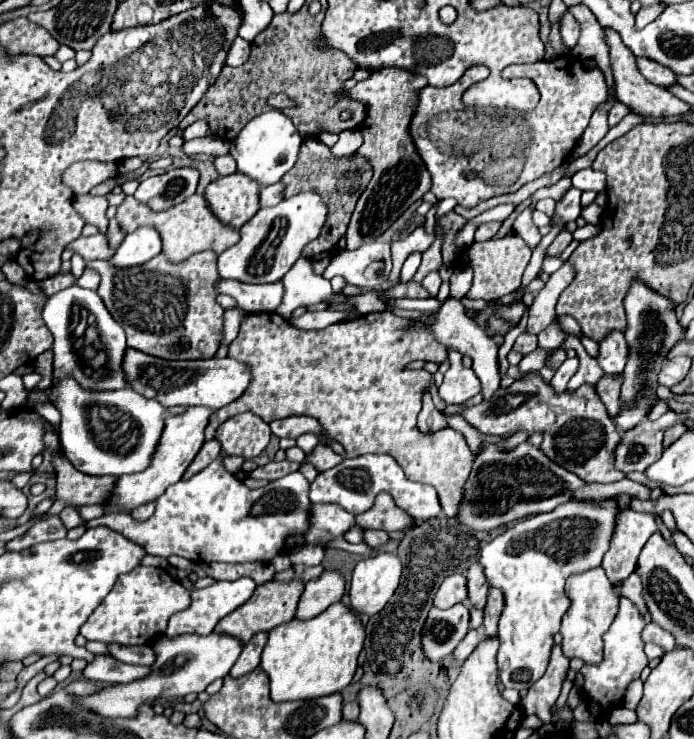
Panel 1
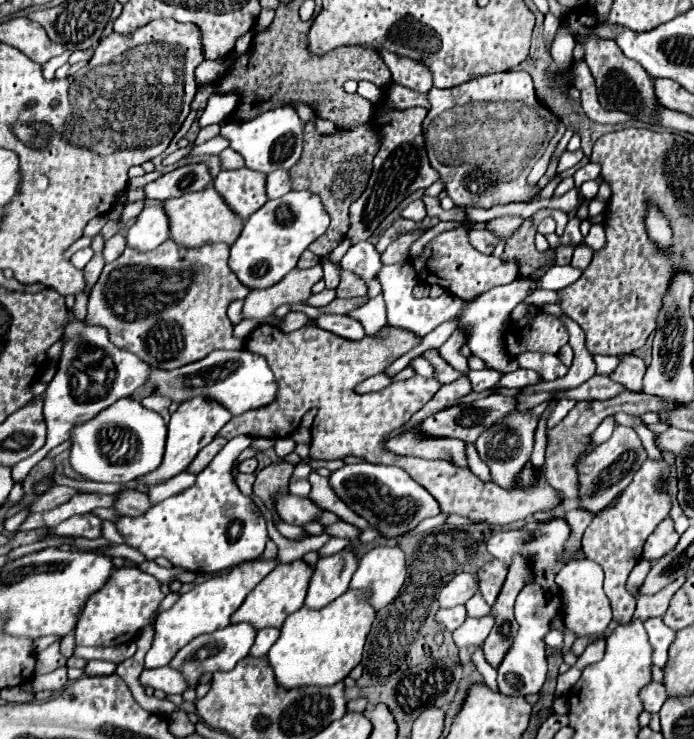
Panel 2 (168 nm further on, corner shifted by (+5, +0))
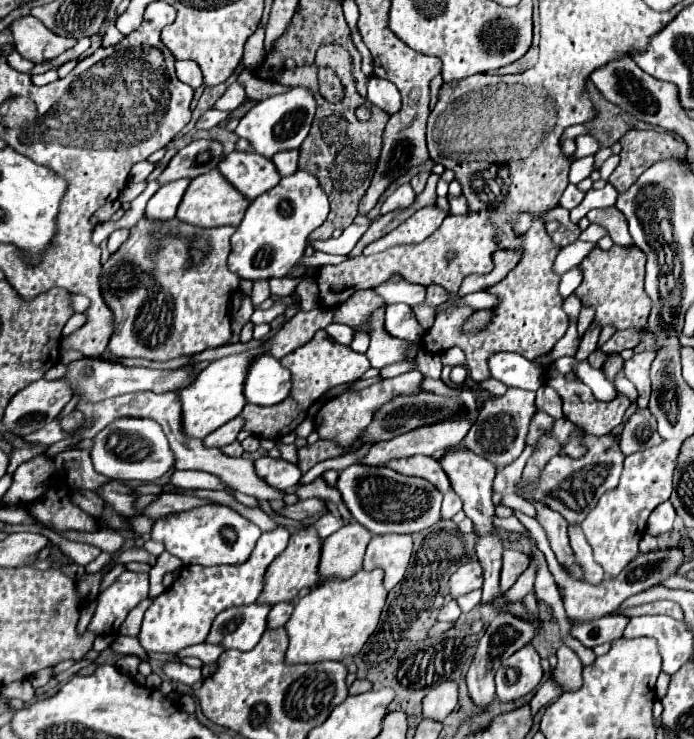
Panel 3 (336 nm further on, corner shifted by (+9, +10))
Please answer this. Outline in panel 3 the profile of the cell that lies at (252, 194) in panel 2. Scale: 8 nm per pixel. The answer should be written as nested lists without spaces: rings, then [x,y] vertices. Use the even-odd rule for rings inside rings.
[[[232,151],[220,161],[218,169],[248,199],[256,199],[282,179],[272,159],[254,151]]]

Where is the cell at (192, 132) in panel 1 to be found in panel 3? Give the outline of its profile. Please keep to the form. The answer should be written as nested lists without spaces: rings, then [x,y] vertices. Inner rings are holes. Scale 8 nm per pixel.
[[[292,87],[286,93],[272,95],[264,101],[260,101],[256,107],[252,107],[236,127],[236,135],[250,141],[252,149],[256,153],[262,153],[264,157],[272,157],[278,151],[286,149],[298,149],[302,141],[306,139],[312,119],[316,113],[316,101],[310,89],[306,87]]]

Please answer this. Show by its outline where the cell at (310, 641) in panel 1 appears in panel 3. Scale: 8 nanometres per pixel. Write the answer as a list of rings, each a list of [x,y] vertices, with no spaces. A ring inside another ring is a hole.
[[[358,571],[348,579],[330,577],[320,585],[312,587],[308,595],[298,599],[296,609],[286,625],[290,647],[286,659],[290,663],[316,663],[316,661],[344,661],[346,657],[354,657],[366,643],[366,639],[374,633],[388,591],[382,585],[384,571]]]

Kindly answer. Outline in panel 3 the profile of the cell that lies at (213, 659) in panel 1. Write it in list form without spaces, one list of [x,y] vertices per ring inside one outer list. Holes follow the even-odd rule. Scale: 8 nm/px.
[[[252,603],[230,607],[216,617],[212,623],[206,643],[218,643],[226,649],[250,651],[258,645],[262,633],[266,631],[266,621],[272,605]]]

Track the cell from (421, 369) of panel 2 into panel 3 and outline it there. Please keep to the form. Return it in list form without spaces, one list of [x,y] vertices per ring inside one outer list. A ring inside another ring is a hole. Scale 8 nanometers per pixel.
[[[380,309],[380,317],[376,317],[376,321],[372,321],[372,325],[376,325],[376,333],[372,333],[370,337],[370,349],[366,351],[366,357],[370,361],[370,367],[374,369],[382,369],[390,363],[398,363],[406,359],[406,351],[408,347],[416,347],[420,349],[420,341],[416,343],[406,343],[406,341],[394,341],[394,337],[388,337],[388,333],[384,333],[382,329],[382,313],[384,309]]]

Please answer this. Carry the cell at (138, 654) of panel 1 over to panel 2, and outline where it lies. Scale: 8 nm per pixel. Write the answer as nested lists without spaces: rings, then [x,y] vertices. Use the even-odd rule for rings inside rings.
[[[254,561],[240,567],[234,567],[232,571],[226,571],[222,575],[216,575],[200,585],[196,585],[192,591],[184,593],[168,611],[162,611],[154,622],[154,643],[150,651],[146,653],[146,669],[156,669],[168,665],[168,659],[176,655],[180,647],[190,643],[194,637],[202,633],[212,633],[216,629],[222,629],[230,623],[230,615],[242,605],[246,595],[276,567],[274,561]]]

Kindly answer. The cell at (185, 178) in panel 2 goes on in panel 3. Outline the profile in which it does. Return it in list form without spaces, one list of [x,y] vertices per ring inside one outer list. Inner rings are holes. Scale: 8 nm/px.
[[[198,139],[192,141],[188,147],[180,149],[172,161],[168,163],[168,167],[164,169],[164,173],[156,179],[160,185],[188,177],[194,179],[202,173],[212,171],[214,167],[218,167],[220,159],[224,157],[222,153],[222,143],[218,141],[210,141],[210,139]]]

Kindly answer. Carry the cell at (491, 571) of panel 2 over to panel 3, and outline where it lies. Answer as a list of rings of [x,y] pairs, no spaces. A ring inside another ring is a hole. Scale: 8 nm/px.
[[[514,549],[504,551],[504,565],[502,565],[502,575],[500,575],[500,587],[502,591],[508,591],[516,579],[528,569],[530,565],[530,555]]]

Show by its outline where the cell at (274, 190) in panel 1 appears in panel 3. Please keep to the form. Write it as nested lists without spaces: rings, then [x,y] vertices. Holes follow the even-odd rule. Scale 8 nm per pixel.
[[[290,149],[290,151],[280,151],[276,153],[276,157],[272,157],[274,165],[278,167],[278,173],[282,177],[292,175],[298,169],[298,149]]]

